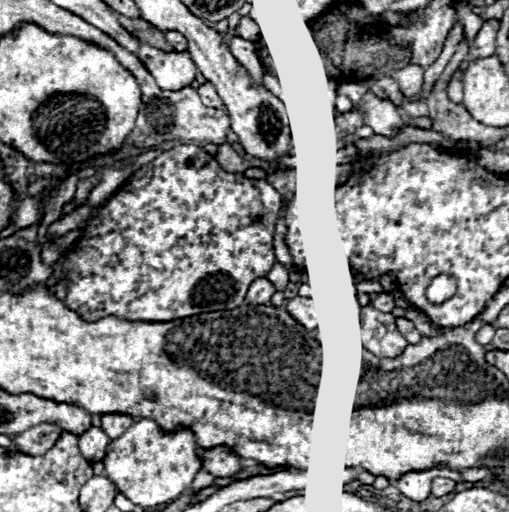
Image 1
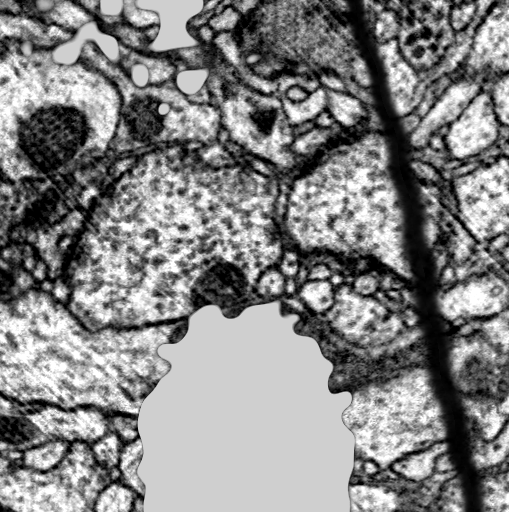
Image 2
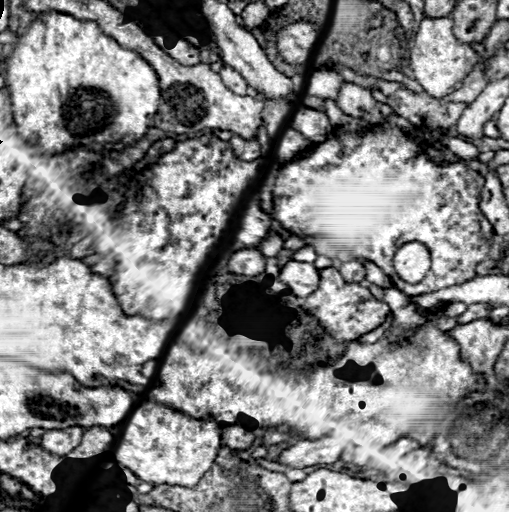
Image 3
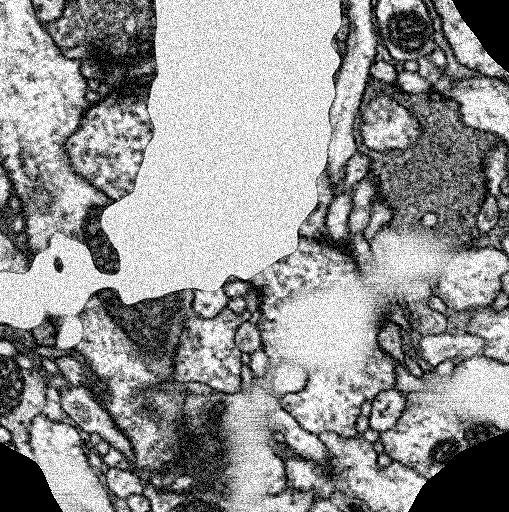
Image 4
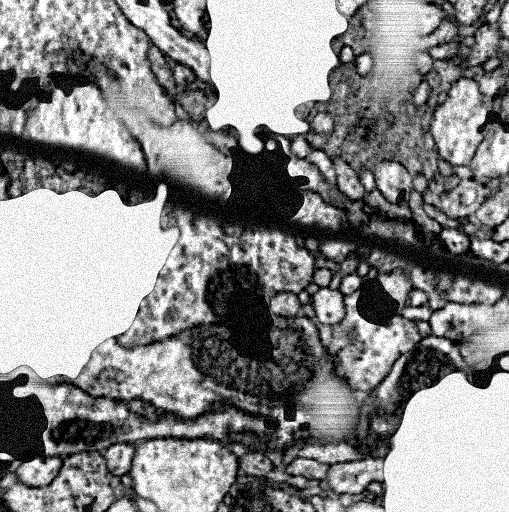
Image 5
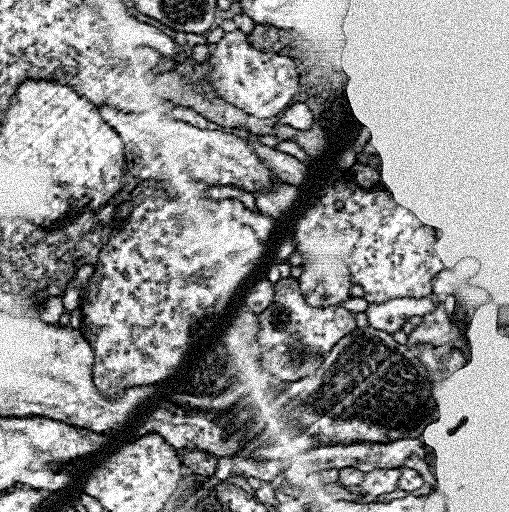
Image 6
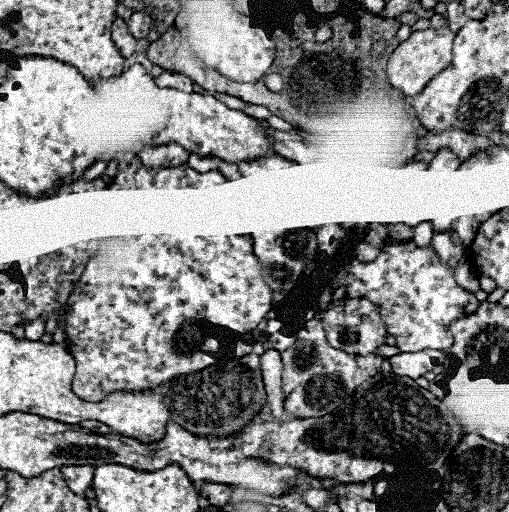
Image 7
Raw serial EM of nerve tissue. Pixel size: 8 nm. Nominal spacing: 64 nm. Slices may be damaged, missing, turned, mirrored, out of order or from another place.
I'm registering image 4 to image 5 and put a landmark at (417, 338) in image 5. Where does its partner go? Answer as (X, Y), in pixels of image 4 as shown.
(235, 387)

